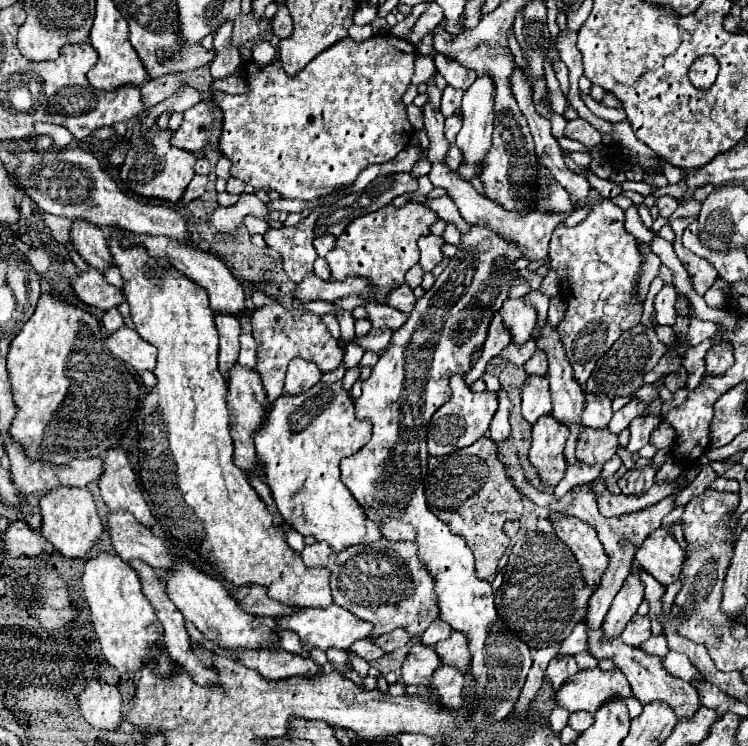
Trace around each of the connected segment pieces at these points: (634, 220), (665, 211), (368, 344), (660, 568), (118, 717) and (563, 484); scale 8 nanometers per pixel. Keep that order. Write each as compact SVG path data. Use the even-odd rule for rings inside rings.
M634 205L628 207L628 209L624 211L624 215L626 215L626 223L624 223L626 231L630 231L638 241L642 241L642 243L652 243L652 241L658 237L652 229L648 229L648 227L642 223L642 219L638 217Z
M664 195L664 197L660 197L660 199L656 199L656 205L658 205L658 211L660 211L660 215L662 217L670 217L676 209L678 209L678 199L674 199L674 197L670 197L670 195Z
M384 327L384 329L372 329L366 337L356 339L356 343L360 343L364 349L382 351L382 349L386 349L386 347L390 345L392 335L394 335L394 331L392 331L392 329L388 329L388 327Z
M656 529L638 547L634 563L646 567L646 571L650 571L662 585L670 585L680 577L684 553L670 531Z
M90 681L86 691L80 693L80 713L96 729L118 729L122 723L122 695L114 685Z
M578 463L578 465L570 465L564 479L556 485L554 489L554 497L562 499L574 485L580 485L580 483L590 483L598 477L598 473L602 471L602 467L598 465L586 465L586 463Z

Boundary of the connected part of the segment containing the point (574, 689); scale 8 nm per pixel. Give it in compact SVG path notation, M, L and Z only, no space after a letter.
M586 669L572 675L560 689L554 691L556 707L564 707L568 711L588 711L596 713L596 709L612 699L612 697L632 697L630 685L620 669L602 671L602 669Z

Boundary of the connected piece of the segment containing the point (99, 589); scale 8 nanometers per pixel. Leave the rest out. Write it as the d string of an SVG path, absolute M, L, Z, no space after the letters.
M102 551L96 557L84 561L84 595L90 607L92 623L102 645L102 653L110 665L122 673L136 673L152 657L158 657L158 671L162 675L170 673L170 659L162 647L162 625L156 619L150 601L144 597L140 587L140 577L136 571L124 563L114 551Z

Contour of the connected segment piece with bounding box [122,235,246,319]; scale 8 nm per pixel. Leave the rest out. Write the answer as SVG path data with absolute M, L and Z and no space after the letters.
M128 235L122 239L122 245L134 245L134 243L142 243L144 247L148 247L148 253L154 255L156 259L166 257L172 267L176 267L182 275L188 275L188 279L192 279L194 283L198 283L200 287L206 289L208 297L210 297L210 307L216 313L232 313L236 319L246 317L246 303L244 303L244 287L234 279L234 275L230 273L230 269L212 253L194 247L194 245L182 245L178 241L166 239L166 237L152 237L152 235Z

